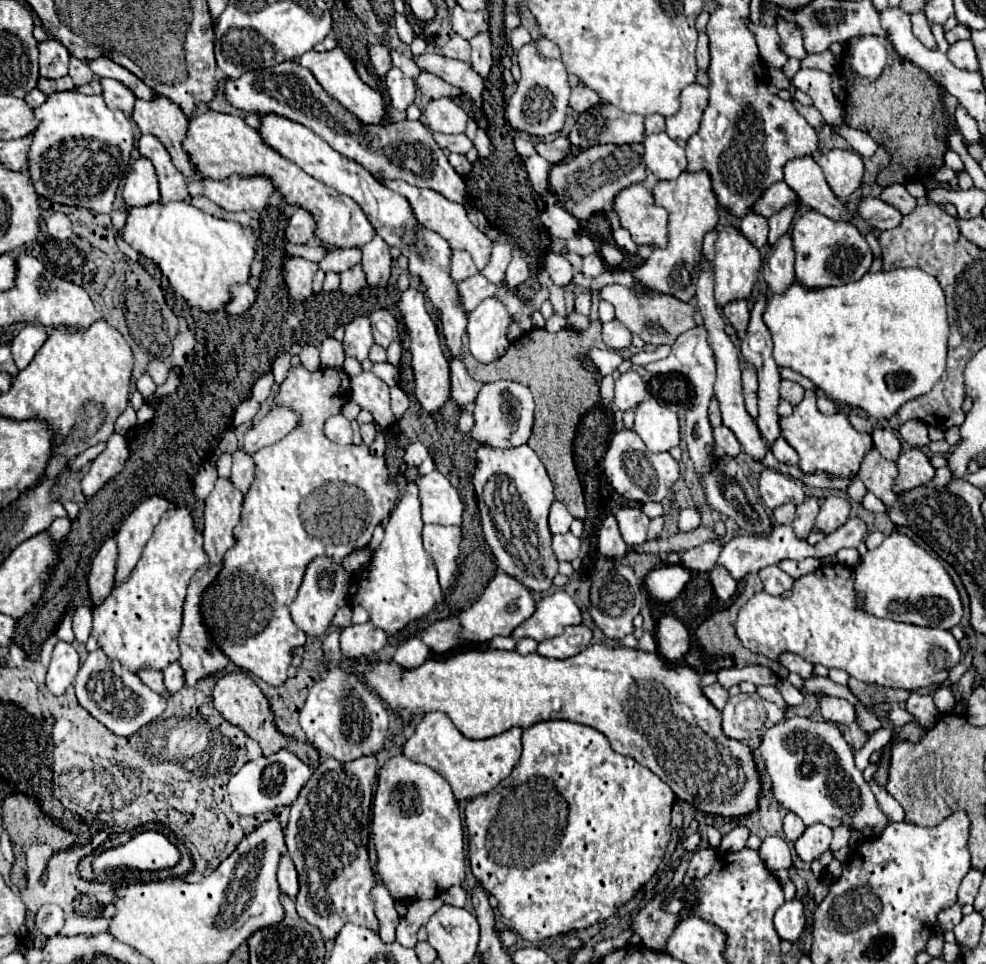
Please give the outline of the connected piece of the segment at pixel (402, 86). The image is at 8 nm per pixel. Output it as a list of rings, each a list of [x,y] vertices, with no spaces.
[[[391,67],[389,73],[385,75],[385,91],[387,91],[389,99],[391,99],[391,107],[395,107],[399,111],[405,111],[415,99],[417,85],[401,69]]]

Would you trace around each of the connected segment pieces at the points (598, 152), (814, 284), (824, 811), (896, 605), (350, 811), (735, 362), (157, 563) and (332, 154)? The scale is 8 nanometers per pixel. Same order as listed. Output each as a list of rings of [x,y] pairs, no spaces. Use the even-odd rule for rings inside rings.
[[[595,145],[581,151],[577,157],[553,165],[549,171],[549,183],[557,201],[579,221],[589,219],[593,213],[603,211],[613,199],[629,185],[641,183],[645,179],[643,145]]]
[[[813,209],[797,217],[791,229],[791,239],[795,247],[795,277],[807,289],[825,289],[859,281],[873,261],[873,253],[855,225],[833,221]]]
[[[791,717],[791,719],[779,721],[779,725],[773,725],[771,729],[767,729],[767,733],[763,733],[761,755],[765,759],[763,773],[765,773],[765,777],[771,779],[773,795],[785,809],[797,813],[805,825],[823,823],[831,829],[849,825],[857,831],[865,831],[871,827],[873,837],[879,837],[883,833],[883,829],[891,823],[887,819],[887,815],[881,811],[873,791],[869,789],[869,783],[863,779],[863,771],[859,771],[855,767],[853,751],[835,723],[811,721],[807,717]]]
[[[893,531],[877,549],[867,551],[853,569],[855,589],[865,595],[863,609],[867,613],[937,629],[953,629],[961,623],[963,603],[947,569],[907,535]]]
[[[365,755],[347,763],[337,759],[325,759],[311,775],[307,785],[301,789],[297,801],[291,807],[291,817],[287,823],[287,849],[299,873],[301,891],[295,899],[297,913],[313,927],[317,927],[325,941],[333,941],[345,923],[355,923],[379,933],[379,919],[375,915],[375,903],[371,899],[371,889],[379,883],[369,861],[369,809],[371,791],[375,777],[377,759],[375,755]]]
[[[703,251],[699,253],[699,269],[701,269],[701,275],[699,275],[699,281],[697,281],[697,307],[699,307],[699,311],[701,311],[701,315],[703,315],[703,327],[705,327],[707,333],[709,333],[709,339],[707,339],[707,341],[709,341],[709,347],[711,347],[711,351],[713,351],[715,365],[717,365],[717,379],[715,379],[713,395],[715,395],[715,399],[717,399],[717,403],[719,403],[719,411],[721,411],[723,425],[729,427],[729,429],[735,433],[735,437],[737,437],[737,441],[741,443],[741,447],[743,447],[743,451],[747,453],[747,457],[751,457],[753,461],[761,461],[761,459],[769,453],[767,441],[765,441],[765,437],[761,435],[761,431],[759,431],[759,427],[757,427],[757,421],[755,421],[755,419],[747,413],[747,409],[745,409],[737,349],[735,349],[735,345],[731,343],[731,339],[727,337],[727,333],[725,333],[725,329],[723,329],[725,323],[723,323],[723,319],[721,319],[721,315],[719,315],[719,307],[717,307],[717,303],[715,303],[715,299],[713,299],[713,279],[715,279],[715,275],[713,275],[713,269],[709,267],[709,263],[707,263],[705,255],[703,255]]]
[[[189,507],[165,511],[153,537],[147,541],[141,559],[131,575],[113,587],[111,595],[93,609],[93,631],[103,653],[119,661],[123,669],[139,673],[143,669],[165,669],[179,659],[177,635],[181,629],[183,601],[195,571],[209,561],[203,549],[203,533],[195,529]]]
[[[277,113],[259,115],[259,119],[261,119],[259,135],[271,149],[281,153],[285,159],[289,159],[297,167],[301,167],[311,177],[323,181],[325,185],[337,189],[339,193],[353,197],[353,201],[369,217],[377,235],[381,235],[389,247],[397,247],[409,259],[409,273],[421,277],[421,283],[427,289],[425,291],[427,297],[431,299],[433,307],[439,311],[439,317],[443,323],[443,335],[445,335],[445,343],[447,343],[449,351],[453,353],[453,357],[461,359],[463,357],[461,335],[465,333],[465,327],[467,327],[467,315],[463,313],[463,309],[457,307],[459,301],[455,301],[455,285],[447,273],[447,265],[451,259],[451,247],[447,245],[447,241],[443,241],[443,237],[439,237],[437,233],[423,229],[423,225],[417,225],[405,197],[401,197],[401,195],[393,193],[391,189],[387,189],[385,185],[381,185],[365,167],[361,167],[359,163],[355,163],[355,161],[343,157],[341,153],[337,153],[335,149],[331,149],[319,135],[315,135],[305,125],[299,125],[283,115],[277,115]]]

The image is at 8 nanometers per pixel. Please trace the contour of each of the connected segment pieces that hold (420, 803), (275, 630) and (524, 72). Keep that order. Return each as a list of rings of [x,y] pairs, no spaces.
[[[403,753],[391,757],[379,771],[377,793],[373,801],[373,843],[377,851],[377,877],[397,899],[431,899],[451,885],[461,885],[465,879],[465,843],[459,805],[451,785],[427,765],[407,759]]]
[[[301,365],[291,369],[281,383],[273,406],[285,405],[303,415],[301,427],[287,437],[269,445],[253,455],[255,481],[245,493],[241,521],[235,527],[235,545],[225,553],[223,567],[211,585],[201,595],[203,625],[211,633],[213,643],[221,653],[231,659],[239,669],[247,669],[255,677],[269,685],[283,685],[287,681],[287,669],[293,659],[293,651],[305,643],[305,633],[293,623],[289,605],[303,583],[307,565],[321,555],[327,555],[333,563],[343,565],[343,559],[353,551],[367,547],[373,529],[389,519],[395,501],[399,475],[389,475],[385,459],[375,459],[367,445],[337,445],[323,435],[323,421],[335,415],[347,401],[343,397],[343,383],[349,389],[349,379],[337,369],[319,369],[315,373],[305,371]]]
[[[533,43],[521,47],[521,51],[517,53],[517,61],[521,67],[521,81],[517,83],[517,91],[507,107],[509,125],[537,137],[549,137],[553,133],[559,133],[565,123],[565,111],[569,101],[569,83],[563,61],[543,57]]]

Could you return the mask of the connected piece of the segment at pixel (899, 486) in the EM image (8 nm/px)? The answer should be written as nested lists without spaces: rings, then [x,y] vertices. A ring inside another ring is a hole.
[[[917,447],[899,455],[897,469],[899,469],[899,475],[897,475],[895,485],[893,485],[895,493],[905,493],[909,489],[925,485],[935,475],[935,469],[929,463],[927,455]]]

